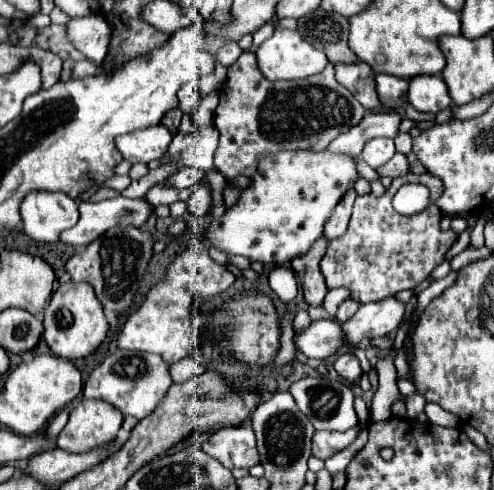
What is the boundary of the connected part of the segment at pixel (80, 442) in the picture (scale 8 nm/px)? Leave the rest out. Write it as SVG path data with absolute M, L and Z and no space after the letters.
M83 398L69 412L69 422L61 430L57 446L73 454L83 454L93 448L105 446L117 436L121 422L121 410L115 410L115 406L111 406L109 402Z

